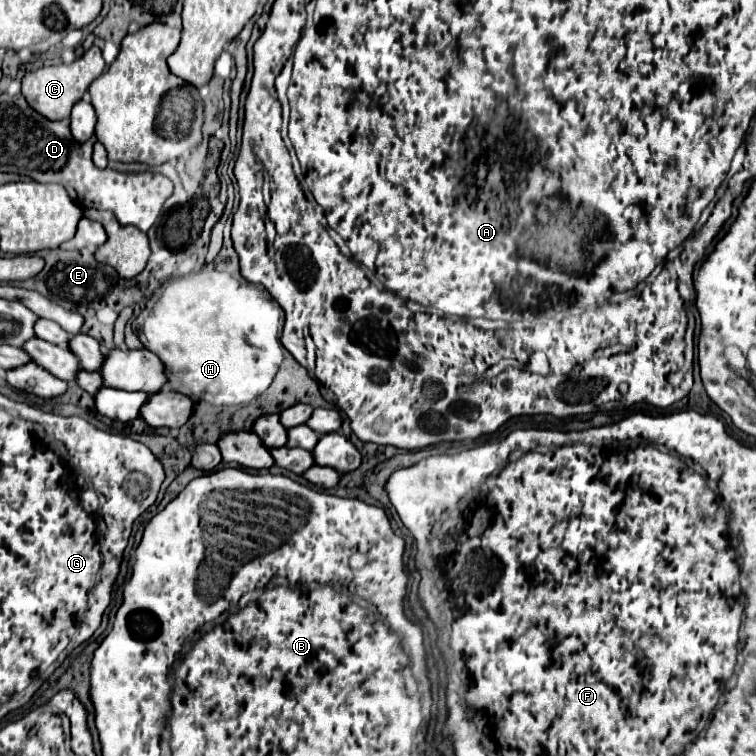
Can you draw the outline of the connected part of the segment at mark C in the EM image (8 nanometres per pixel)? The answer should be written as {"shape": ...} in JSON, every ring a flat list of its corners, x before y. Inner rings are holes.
{"shape":[[91,46,81,58,77,58,73,64,57,64,57,66,43,66,35,72,29,72,23,76,23,86,21,92,25,96,25,100,33,106,33,110,37,110,39,114,43,114,45,118,67,118,71,114,71,108,75,102,81,100,83,92,89,88,89,84,103,72,105,68,105,60,101,56,101,50,97,46]]}

